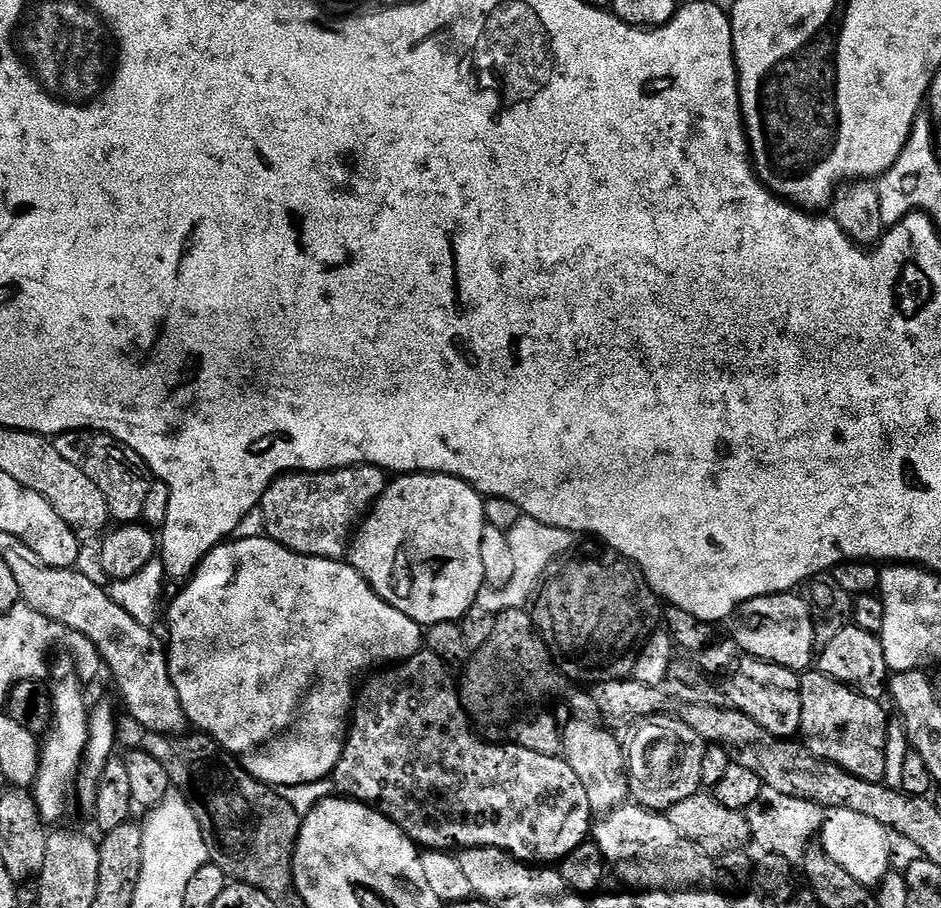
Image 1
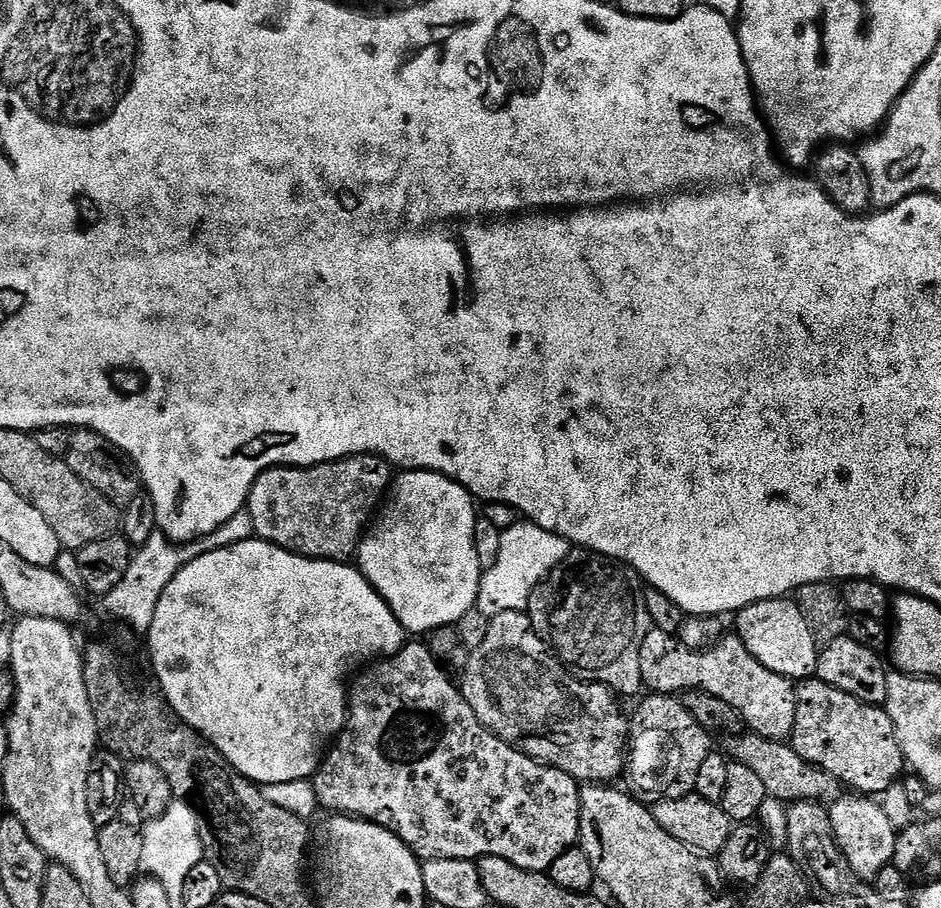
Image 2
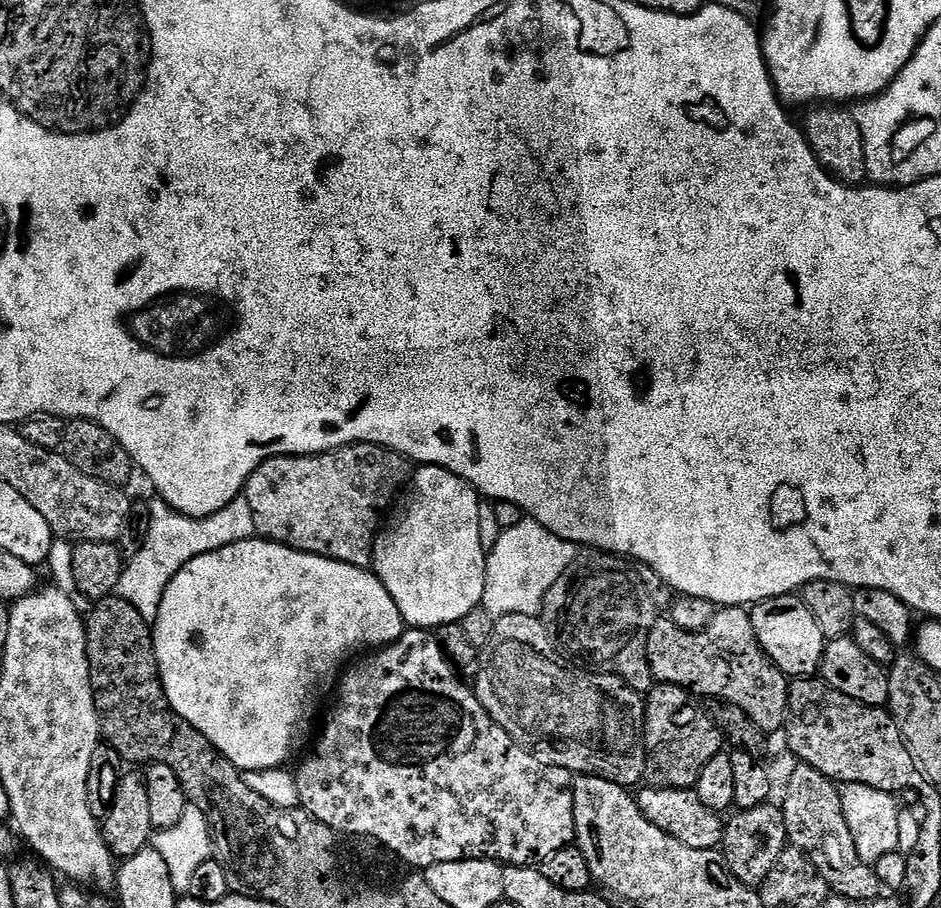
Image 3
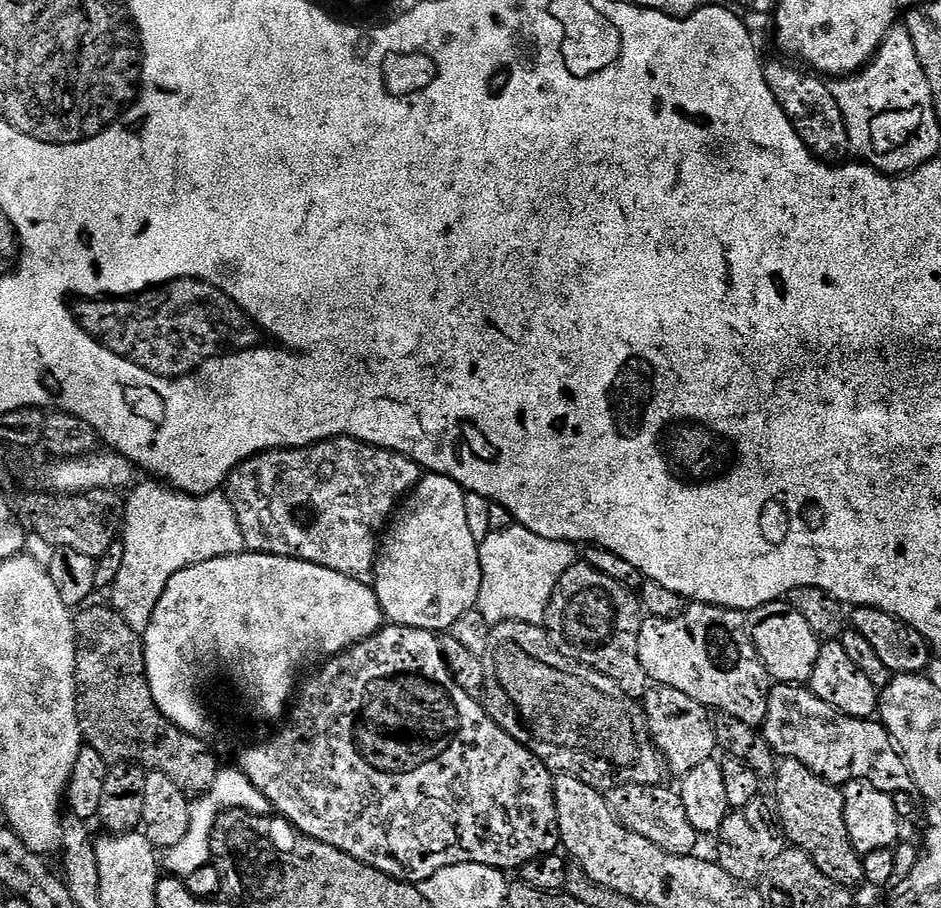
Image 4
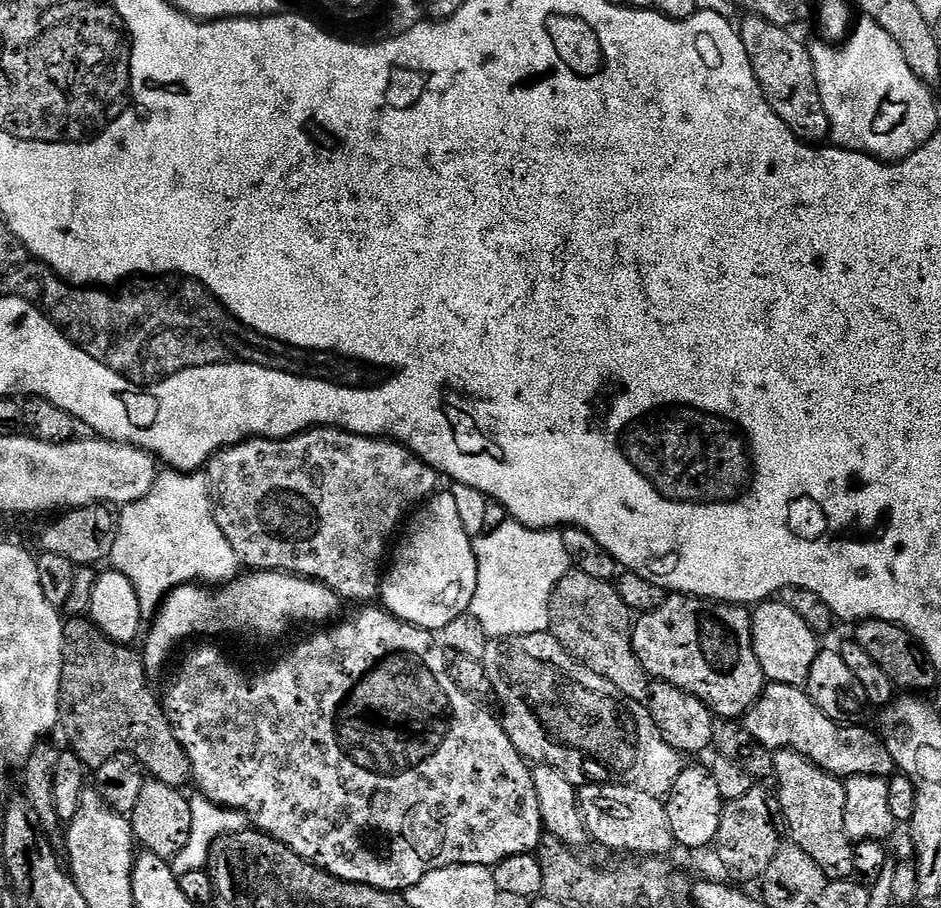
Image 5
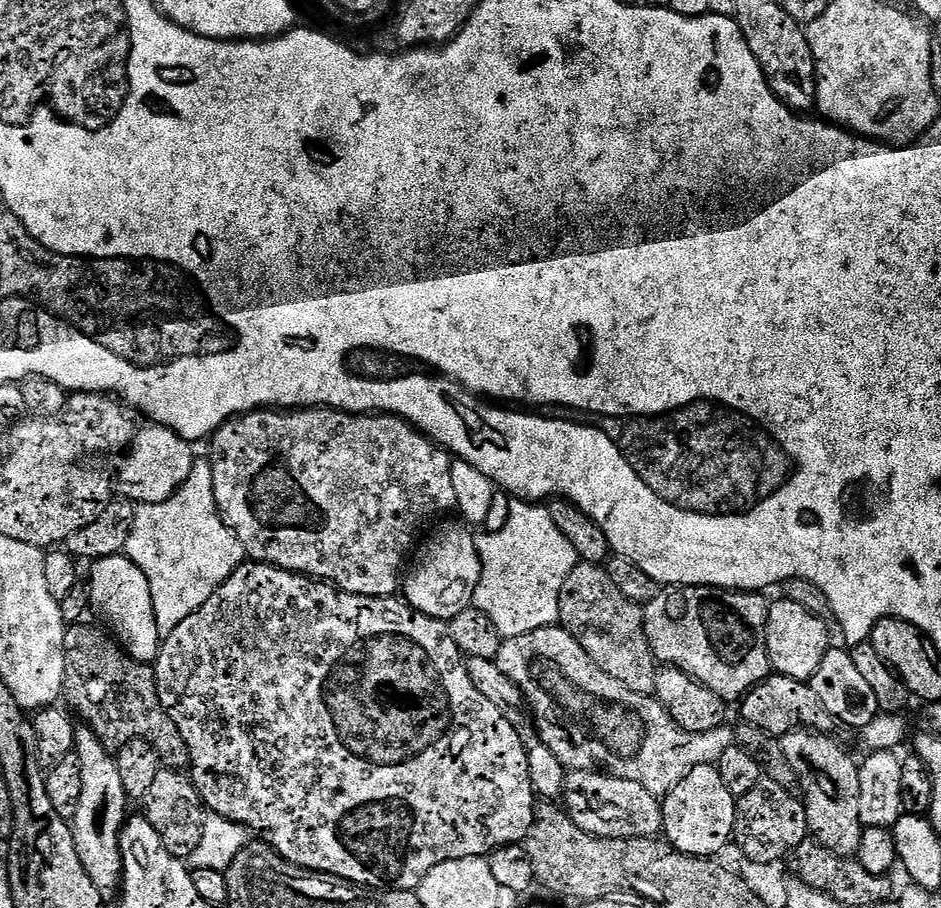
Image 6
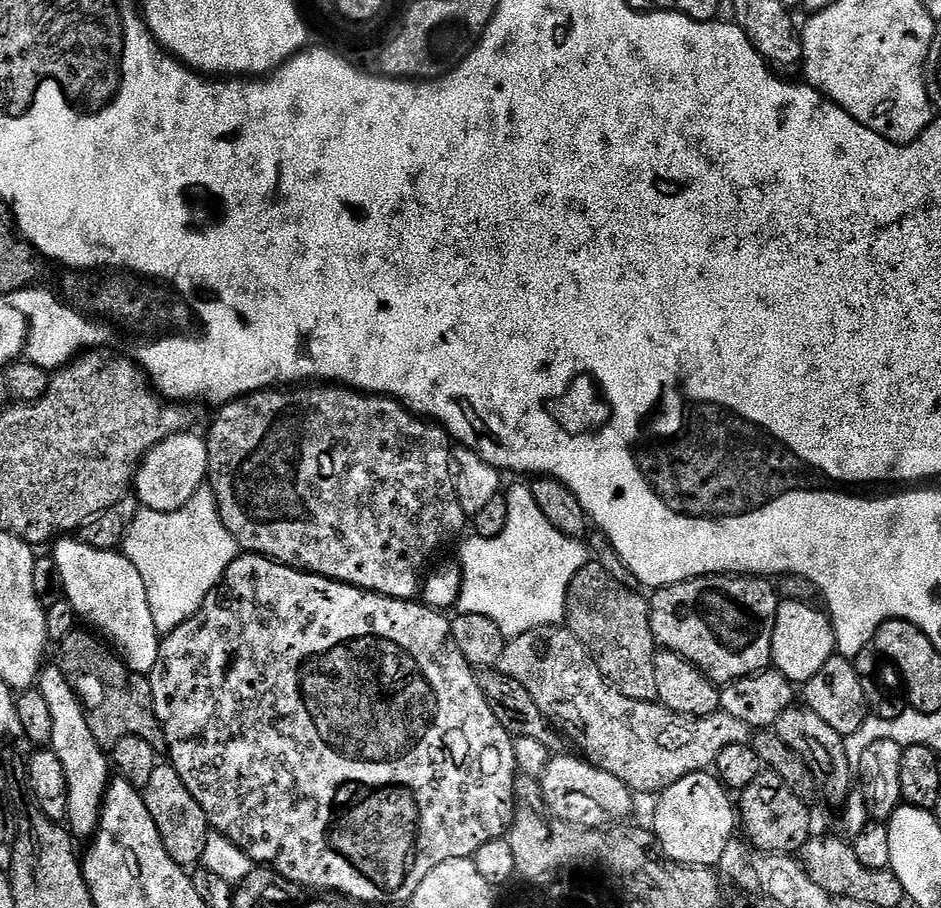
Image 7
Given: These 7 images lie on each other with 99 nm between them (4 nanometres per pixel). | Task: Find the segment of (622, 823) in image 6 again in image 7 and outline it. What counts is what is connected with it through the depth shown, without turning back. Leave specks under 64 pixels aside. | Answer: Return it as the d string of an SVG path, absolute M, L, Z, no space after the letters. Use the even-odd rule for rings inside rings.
M553 755L545 772L538 779L538 792L544 795L543 807L555 819L580 830L600 830L612 826L615 820L624 820L632 812L632 789L601 768L576 756Z

